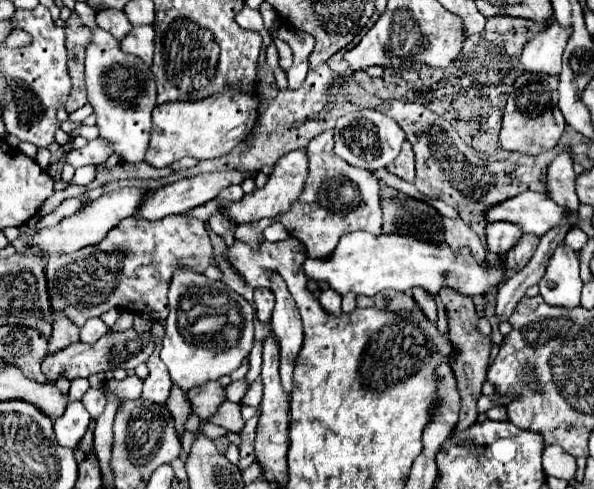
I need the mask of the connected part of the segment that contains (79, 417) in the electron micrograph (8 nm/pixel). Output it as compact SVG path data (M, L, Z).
M81 401L69 403L65 415L53 421L53 429L55 429L55 437L57 437L59 445L75 449L77 443L81 441L81 437L85 435L89 421L91 421L91 415L87 413L87 409L83 407Z

